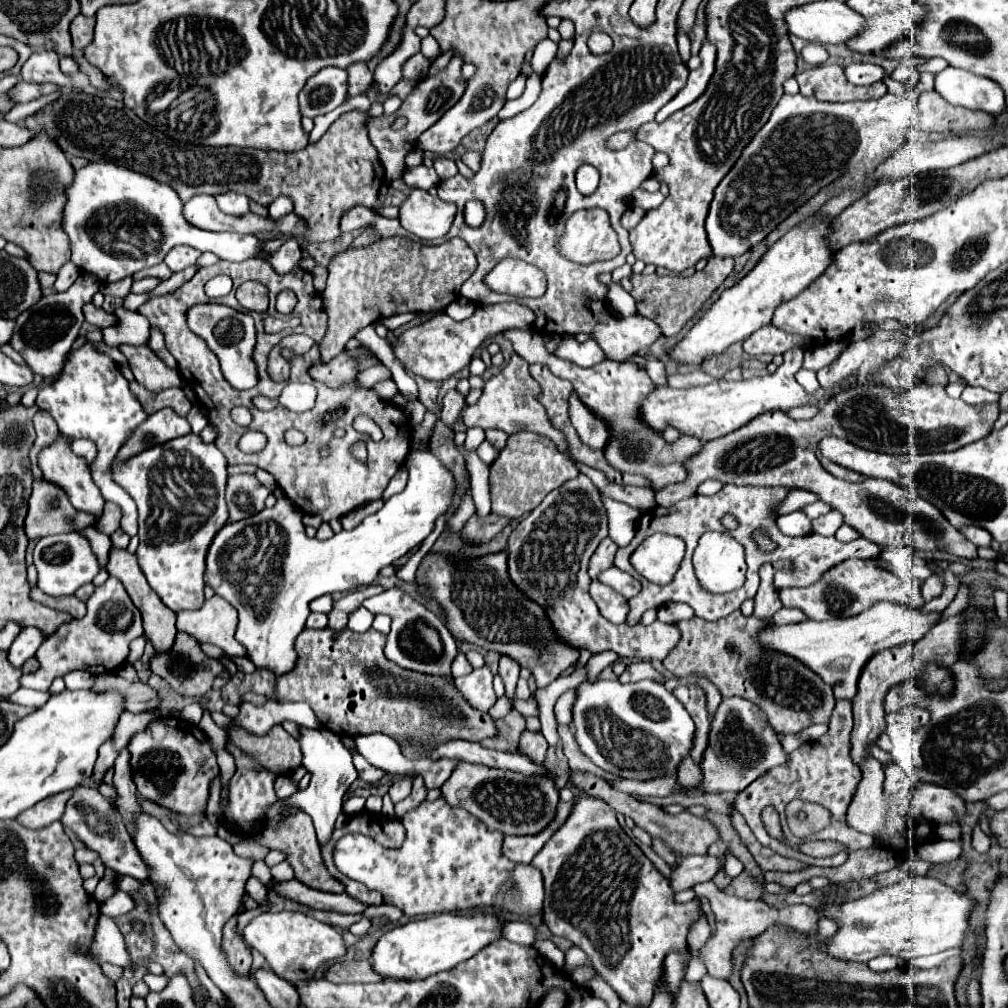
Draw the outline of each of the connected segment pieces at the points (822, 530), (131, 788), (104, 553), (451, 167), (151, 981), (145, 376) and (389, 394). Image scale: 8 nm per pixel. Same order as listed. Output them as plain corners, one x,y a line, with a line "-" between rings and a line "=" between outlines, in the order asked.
832,509
828,515
814,519
812,525
814,525
814,533
824,535
824,537
832,537
836,533
836,529
842,525
842,515
=
128,747
122,749
122,753
114,761
114,787
118,791
118,809
120,815
132,833
132,819
142,813
142,809
136,803
136,785
132,781
132,767
130,767
130,751
=
86,527
84,529
86,537
90,537
90,545
92,545
92,551
100,563
102,569
106,569
106,563
108,563
108,555
110,555
110,549
112,549
112,543
110,543
110,537
96,531
94,527
=
436,157
434,159
434,169
436,169
440,181
446,181
446,177
454,177
458,173
456,163
450,157
=
146,973
144,975
144,983
150,989
164,989
166,983
168,983
168,975
166,973
162,973
162,975
150,975
150,973
=
120,345
118,347
130,363
134,379
148,391
162,391
168,387
182,387
182,377
176,369
166,367
146,345
=
392,379
378,382
372,388
385,401
390,401
398,393
398,388

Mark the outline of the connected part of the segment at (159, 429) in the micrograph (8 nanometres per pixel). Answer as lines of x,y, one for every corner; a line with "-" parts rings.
160,409
130,433
126,443
120,447
116,459
126,461
146,449
152,449
154,445
164,445
170,439
188,433
190,433
190,425
184,417
178,417
172,409

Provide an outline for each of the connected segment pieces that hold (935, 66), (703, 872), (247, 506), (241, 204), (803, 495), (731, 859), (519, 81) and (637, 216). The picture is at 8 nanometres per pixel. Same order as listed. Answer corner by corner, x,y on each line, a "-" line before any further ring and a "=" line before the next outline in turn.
932,58
928,61
926,61
923,65
916,67
916,70
919,74
923,72
930,72
933,74
936,74
943,69
945,69
948,66
948,63
946,60
942,58
=
690,855
690,857
684,857
672,867
670,887
678,893
678,891
692,889
698,883
710,881
718,873
722,863
724,863
724,859
714,859
712,855
=
232,475
226,487
226,503
230,521
240,521
256,515
264,509
266,497
270,489
266,489
254,475
=
222,193
222,195
216,195
216,203
218,203
220,211
230,213
230,215
248,213
248,197
240,195
240,193
=
792,489
788,493
788,499
776,507
776,513
778,515
786,515
786,513
796,511
796,509
802,509
804,505
810,505
814,501
818,501
818,495
816,493
810,493
806,489
804,491
802,489
=
726,847
726,863
724,863
724,869
726,869
726,873
728,873
730,877
740,875
742,869
744,869
744,863
742,863
738,857
734,857
734,853
732,853
728,847
=
520,73
520,77
516,77
514,83
510,83
510,87
508,87
508,99
514,99
514,97
518,97
518,95
524,91
526,79
528,79
528,75
=
630,205
628,209
626,209
626,213
622,215
622,225
624,225
624,229
634,229
634,225
638,225
640,221
642,221
642,217
644,217
644,209
640,209
640,207
636,207
636,205

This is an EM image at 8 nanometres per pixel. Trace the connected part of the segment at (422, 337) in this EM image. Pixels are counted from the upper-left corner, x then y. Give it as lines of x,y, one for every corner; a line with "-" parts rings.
516,301
496,303
496,305
478,305
474,315
464,321
454,321
446,313
442,313
442,315
432,317
430,321
404,329
390,347
396,359
404,365
404,369
430,381
444,381
450,375
464,369
470,363
472,353
486,339
492,339
512,329
530,329
532,321
534,321
534,313
530,313
530,309
526,309
524,305

